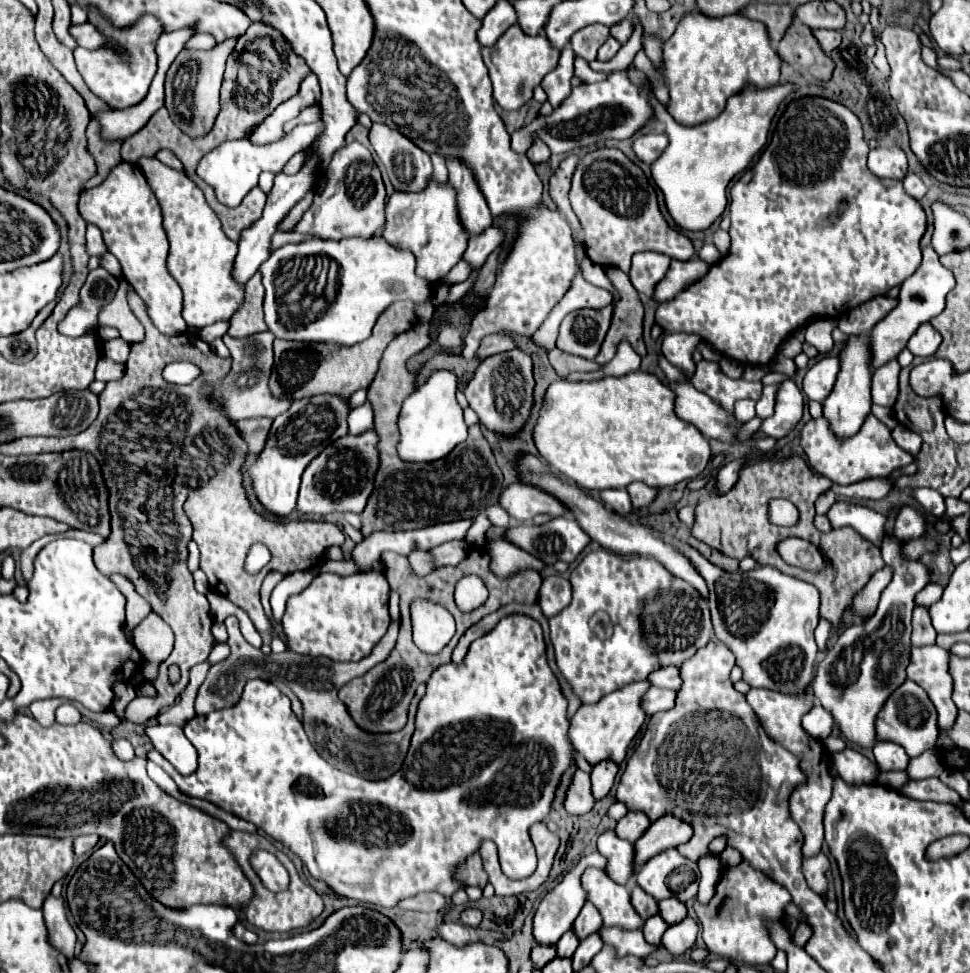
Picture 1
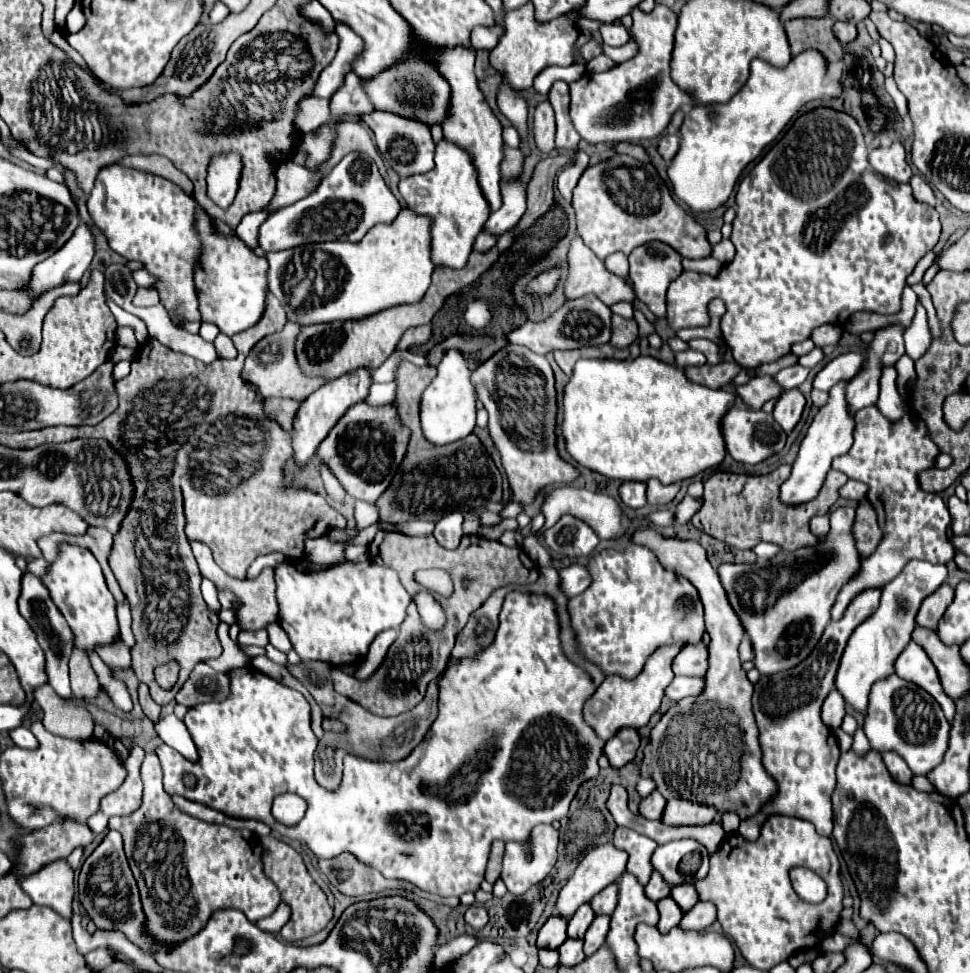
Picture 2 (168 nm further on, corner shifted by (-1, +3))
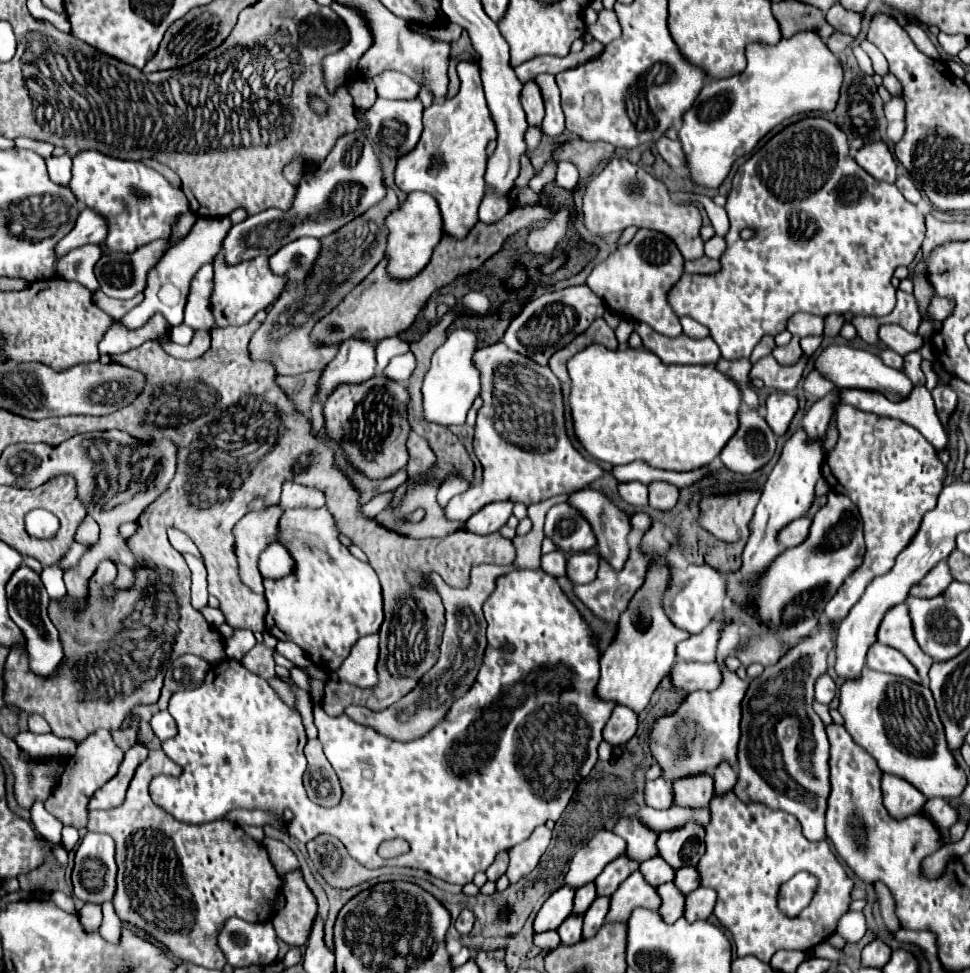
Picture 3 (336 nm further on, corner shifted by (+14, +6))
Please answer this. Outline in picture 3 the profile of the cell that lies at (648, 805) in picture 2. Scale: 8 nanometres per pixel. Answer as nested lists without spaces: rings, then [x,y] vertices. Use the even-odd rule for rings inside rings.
[[[656,778],[646,784],[646,804],[658,810],[666,810],[674,806],[674,794],[672,794],[672,780]]]

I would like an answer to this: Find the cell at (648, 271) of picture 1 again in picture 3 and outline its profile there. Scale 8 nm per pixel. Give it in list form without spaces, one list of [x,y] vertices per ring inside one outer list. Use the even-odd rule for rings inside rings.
[[[640,228],[628,244],[618,246],[606,260],[594,266],[586,284],[596,296],[604,300],[606,308],[620,318],[644,322],[658,334],[674,338],[682,332],[682,326],[666,296],[672,286],[682,278],[684,262],[686,260],[682,258],[680,250],[666,234]]]

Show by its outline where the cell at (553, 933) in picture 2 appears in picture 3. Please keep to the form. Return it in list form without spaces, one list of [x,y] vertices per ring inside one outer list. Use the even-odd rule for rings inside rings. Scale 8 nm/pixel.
[[[562,886],[560,890],[556,890],[540,908],[534,920],[534,932],[538,934],[546,930],[556,930],[564,922],[564,918],[572,914],[574,894],[576,890],[572,890],[572,886]]]

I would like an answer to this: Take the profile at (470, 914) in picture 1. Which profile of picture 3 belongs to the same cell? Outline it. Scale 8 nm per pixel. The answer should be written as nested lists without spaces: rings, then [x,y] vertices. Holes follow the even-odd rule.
[[[462,910],[462,914],[460,914],[458,920],[454,922],[454,926],[456,926],[456,930],[458,930],[462,936],[470,934],[470,930],[472,930],[472,926],[474,926],[474,914],[472,914],[470,910]]]

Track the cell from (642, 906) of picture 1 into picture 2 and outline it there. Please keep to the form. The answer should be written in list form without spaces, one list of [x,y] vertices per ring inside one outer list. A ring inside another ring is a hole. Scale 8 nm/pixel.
[[[653,873],[651,875],[651,879],[649,879],[649,883],[645,885],[645,893],[647,893],[647,899],[651,899],[651,901],[661,901],[663,897],[669,897],[669,891],[671,891],[671,887],[659,877],[659,873]]]

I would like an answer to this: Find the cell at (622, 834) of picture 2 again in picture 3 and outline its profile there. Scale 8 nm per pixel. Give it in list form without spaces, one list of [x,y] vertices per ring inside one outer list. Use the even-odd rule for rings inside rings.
[[[638,816],[620,818],[620,822],[614,826],[614,832],[626,840],[626,844],[628,844],[626,854],[632,860],[644,862],[644,860],[648,860],[648,858],[658,854],[656,838],[658,838],[660,832],[652,830],[650,826],[646,826]]]

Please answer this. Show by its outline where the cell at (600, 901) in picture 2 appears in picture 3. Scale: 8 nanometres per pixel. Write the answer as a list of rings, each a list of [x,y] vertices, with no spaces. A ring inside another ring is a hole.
[[[622,854],[620,858],[616,858],[614,862],[610,862],[604,872],[596,878],[596,888],[598,888],[598,896],[612,896],[618,886],[632,874],[636,872],[640,866],[640,862],[628,858],[626,854]]]

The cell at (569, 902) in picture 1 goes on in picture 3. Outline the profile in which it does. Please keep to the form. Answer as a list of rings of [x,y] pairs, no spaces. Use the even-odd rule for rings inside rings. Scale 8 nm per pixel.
[[[612,830],[596,832],[596,836],[572,858],[570,870],[566,874],[566,884],[580,888],[586,882],[592,882],[596,874],[604,870],[606,864],[610,864],[624,852],[626,842],[618,834],[614,834]]]

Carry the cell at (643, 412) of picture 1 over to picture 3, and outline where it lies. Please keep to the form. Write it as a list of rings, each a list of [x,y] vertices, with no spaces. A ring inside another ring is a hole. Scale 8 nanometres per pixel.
[[[592,344],[568,360],[568,372],[572,378],[570,406],[576,436],[592,458],[612,466],[646,460],[650,466],[662,470],[696,470],[712,464],[740,426],[740,390],[728,374],[716,368],[716,364],[668,366],[646,348],[608,350],[602,344]]]

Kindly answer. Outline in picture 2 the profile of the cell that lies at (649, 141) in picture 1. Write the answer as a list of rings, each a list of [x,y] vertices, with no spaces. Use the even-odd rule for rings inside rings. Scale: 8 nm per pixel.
[[[675,133],[675,135],[661,135],[659,137],[659,141],[657,141],[657,151],[659,151],[659,155],[669,163],[671,161],[671,157],[677,153],[677,149],[679,149],[679,135]]]

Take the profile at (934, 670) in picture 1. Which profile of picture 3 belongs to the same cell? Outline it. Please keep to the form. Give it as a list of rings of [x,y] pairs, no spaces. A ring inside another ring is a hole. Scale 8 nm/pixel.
[[[874,642],[870,646],[868,656],[866,656],[866,666],[876,672],[886,672],[886,674],[894,674],[894,676],[902,676],[902,678],[920,682],[916,668],[904,658],[904,654],[900,654],[898,650],[890,648],[890,646],[882,646],[878,642]]]

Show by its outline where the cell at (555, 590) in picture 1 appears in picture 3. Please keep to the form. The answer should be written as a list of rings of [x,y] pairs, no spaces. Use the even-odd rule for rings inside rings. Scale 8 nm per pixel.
[[[582,552],[582,554],[572,554],[568,558],[568,576],[574,584],[588,584],[592,578],[596,578],[600,554],[596,552]]]

